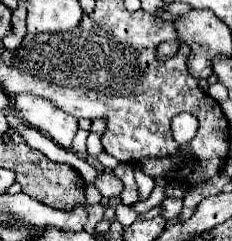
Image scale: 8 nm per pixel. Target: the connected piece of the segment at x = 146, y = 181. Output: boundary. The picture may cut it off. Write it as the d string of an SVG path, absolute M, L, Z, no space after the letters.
M137 166L133 168L133 172L135 172L135 180L137 180L137 186L139 186L139 196L141 196L141 200L149 198L151 190L153 190L153 186L155 186L153 178L147 176L147 174L143 174L141 168L137 168Z

